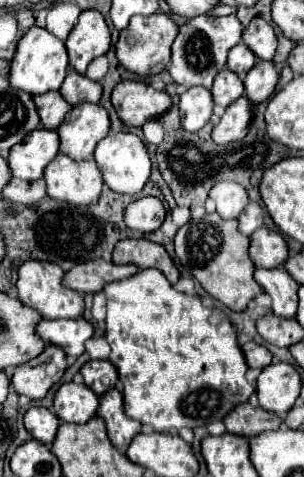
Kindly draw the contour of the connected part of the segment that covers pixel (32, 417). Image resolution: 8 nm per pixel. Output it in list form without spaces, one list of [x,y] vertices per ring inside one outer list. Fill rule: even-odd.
[[[31,407],[25,413],[23,423],[25,423],[25,429],[31,433],[33,439],[37,439],[45,445],[51,445],[61,421],[57,419],[57,415],[53,411],[49,411],[45,407]]]

